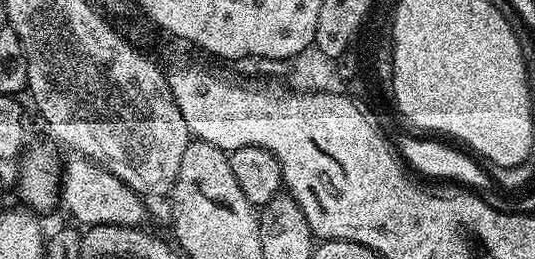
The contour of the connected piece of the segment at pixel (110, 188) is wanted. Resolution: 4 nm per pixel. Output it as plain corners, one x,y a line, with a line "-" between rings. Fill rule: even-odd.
72,153
70,157
61,166
61,202
64,207
67,205
68,212
76,218
74,221
80,227
144,225
143,217
147,210
143,207
144,199
140,195
113,176
113,172
101,168
83,155

